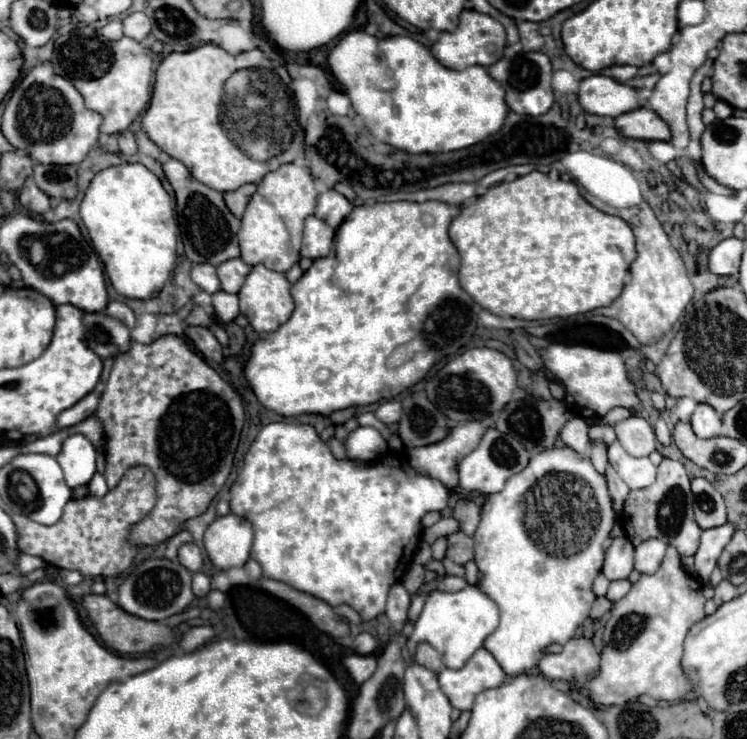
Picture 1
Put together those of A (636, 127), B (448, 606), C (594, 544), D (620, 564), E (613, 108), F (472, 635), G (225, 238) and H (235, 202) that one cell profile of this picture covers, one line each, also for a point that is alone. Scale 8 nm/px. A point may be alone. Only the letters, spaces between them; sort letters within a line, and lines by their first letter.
A
B F
C
D
E
G
H

